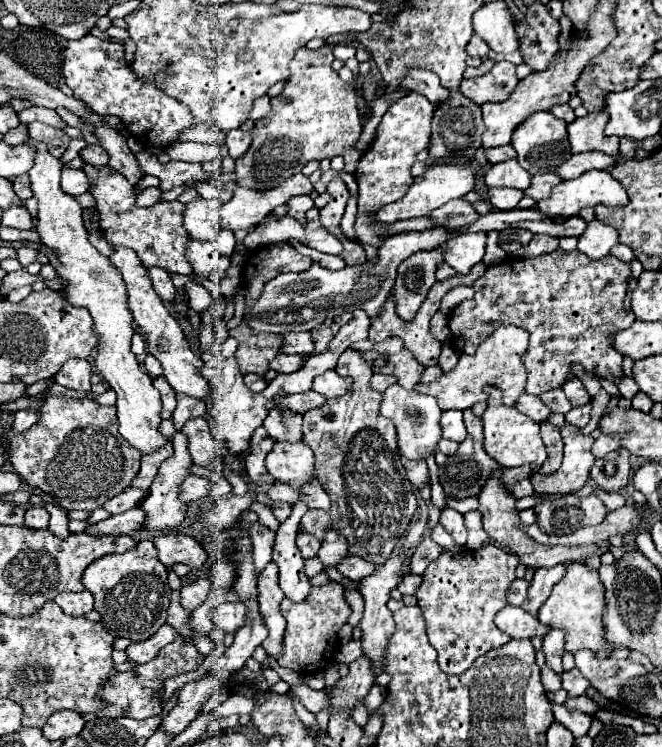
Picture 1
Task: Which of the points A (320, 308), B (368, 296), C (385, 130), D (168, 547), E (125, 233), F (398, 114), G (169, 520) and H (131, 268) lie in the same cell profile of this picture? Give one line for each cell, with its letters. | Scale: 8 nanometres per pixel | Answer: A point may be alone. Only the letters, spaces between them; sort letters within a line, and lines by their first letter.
A B
C F
D
E
G
H

